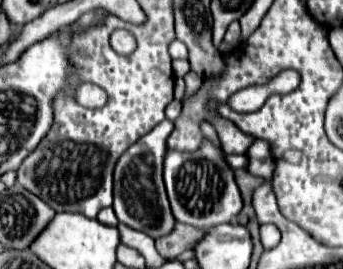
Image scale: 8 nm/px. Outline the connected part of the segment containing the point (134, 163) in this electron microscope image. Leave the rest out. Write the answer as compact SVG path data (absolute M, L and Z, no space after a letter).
M165 119L161 121L153 131L149 131L145 137L141 137L137 143L133 143L127 153L117 161L115 167L115 215L121 223L159 239L171 229L175 229L175 217L169 209L165 185L163 185L163 157L167 151L167 137L171 135L175 123Z

